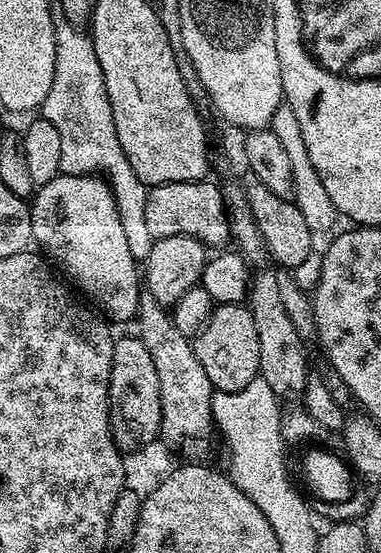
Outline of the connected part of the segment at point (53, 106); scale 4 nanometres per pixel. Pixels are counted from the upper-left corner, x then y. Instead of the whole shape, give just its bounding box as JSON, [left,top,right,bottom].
[39,21,154,264]

